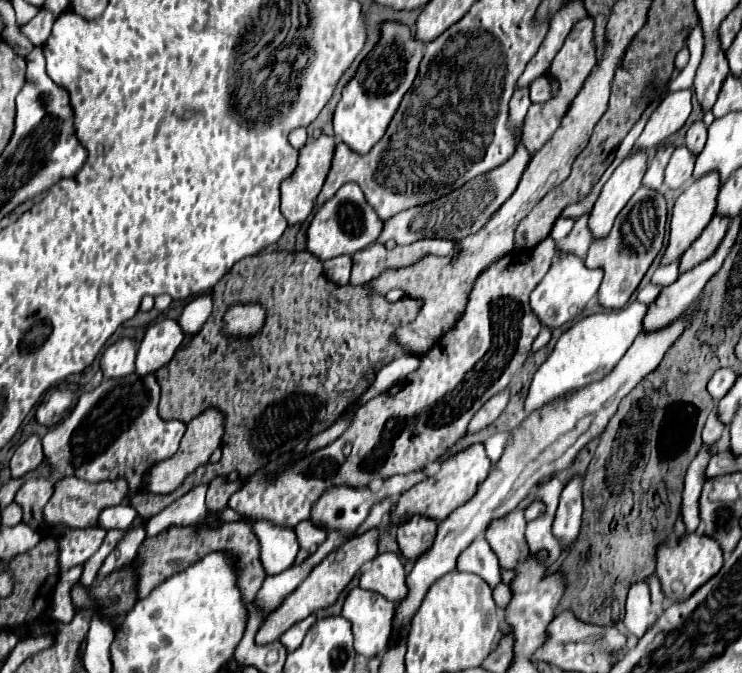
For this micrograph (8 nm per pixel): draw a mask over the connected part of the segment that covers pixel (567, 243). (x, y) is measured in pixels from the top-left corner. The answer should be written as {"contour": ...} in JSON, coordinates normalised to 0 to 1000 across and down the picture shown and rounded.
{"contour":[[[784,321],[774,330],[774,339],[768,342],[768,348],[757,357],[749,360],[749,374],[765,374],[765,377],[774,377],[784,386],[790,385],[792,366],[798,363],[798,351],[792,348],[792,321]]]}

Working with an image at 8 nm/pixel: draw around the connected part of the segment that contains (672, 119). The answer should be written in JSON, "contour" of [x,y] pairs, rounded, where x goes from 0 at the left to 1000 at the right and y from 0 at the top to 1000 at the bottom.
{"contour":[[[916,134],[911,140],[903,140],[879,166],[879,172],[873,175],[852,223],[871,226],[876,220],[884,220],[892,208],[898,208],[900,202],[906,202],[922,187],[930,166],[933,166],[933,137],[930,134]]]}

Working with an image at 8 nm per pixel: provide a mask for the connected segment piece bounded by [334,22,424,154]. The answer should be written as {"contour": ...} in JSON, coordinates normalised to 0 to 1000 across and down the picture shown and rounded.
{"contour":[[[531,33],[518,36],[512,62],[485,95],[480,113],[466,125],[461,137],[461,149],[453,158],[450,166],[453,208],[474,217],[474,223],[482,229],[499,226],[499,220],[518,202],[531,166],[539,158],[542,143],[555,128],[563,110],[569,77],[571,77],[571,65],[558,56],[550,39],[531,36]]]}

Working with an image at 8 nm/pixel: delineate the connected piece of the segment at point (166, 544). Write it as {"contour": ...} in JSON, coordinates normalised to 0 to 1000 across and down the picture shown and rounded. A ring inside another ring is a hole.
{"contour":[[[302,776],[296,788],[275,785],[270,790],[261,782],[248,782],[248,785],[232,782],[208,799],[197,799],[191,814],[186,817],[183,829],[189,829],[189,889],[197,889],[224,859],[229,859],[237,850],[248,850],[253,841],[275,829],[280,820],[302,820],[315,832],[321,844],[321,871],[329,886],[326,895],[334,897],[342,892],[345,877],[350,877],[358,859],[356,844],[350,841],[348,832],[348,814],[350,811],[345,805],[345,796],[340,793],[340,785],[332,776]]]}

